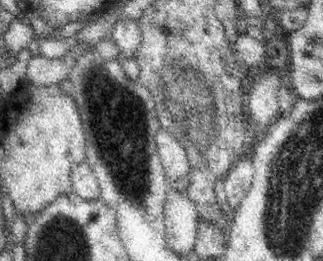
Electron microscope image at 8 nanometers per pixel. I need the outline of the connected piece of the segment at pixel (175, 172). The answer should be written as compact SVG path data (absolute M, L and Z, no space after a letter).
M162 129L156 143L158 155L164 165L164 172L169 183L181 180L190 170L188 153L181 140L172 132Z

